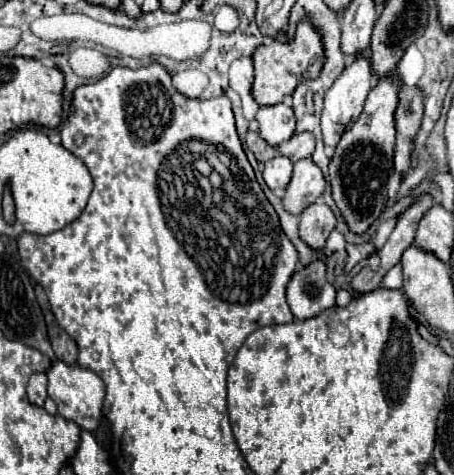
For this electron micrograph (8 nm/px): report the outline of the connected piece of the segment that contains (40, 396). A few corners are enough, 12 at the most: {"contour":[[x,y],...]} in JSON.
{"contour":[[34,373],[28,381],[30,403],[44,407],[46,373]]}

